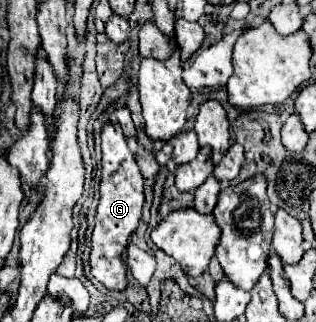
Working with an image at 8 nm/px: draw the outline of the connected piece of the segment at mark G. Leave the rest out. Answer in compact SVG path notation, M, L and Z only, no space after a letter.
M121 106L117 110L113 110L109 114L109 120L117 122L123 128L123 132L119 130L119 126L115 126L111 122L105 124L103 132L101 132L103 174L101 174L101 184L99 184L99 206L97 206L97 214L95 214L95 228L93 228L93 234L91 234L89 266L91 266L91 274L105 288L125 290L127 278L125 278L125 262L121 260L121 254L127 248L129 236L137 230L145 196L143 196L143 178L141 178L139 166L137 166L137 162L135 162L135 158L129 152L127 142L125 142L125 136L137 134L129 108Z

